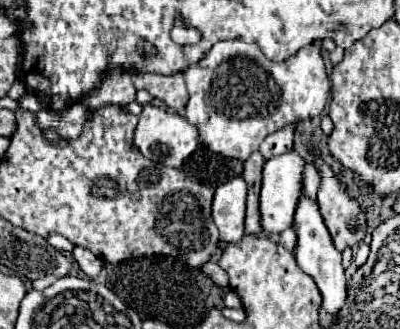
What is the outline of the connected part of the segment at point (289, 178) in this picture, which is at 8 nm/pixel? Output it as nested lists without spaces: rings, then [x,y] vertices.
[[[292,150],[282,156],[274,156],[264,164],[264,178],[262,178],[262,190],[260,190],[260,224],[264,232],[280,234],[282,230],[292,226],[296,202],[300,198],[302,190],[302,172],[304,172],[304,158]]]

